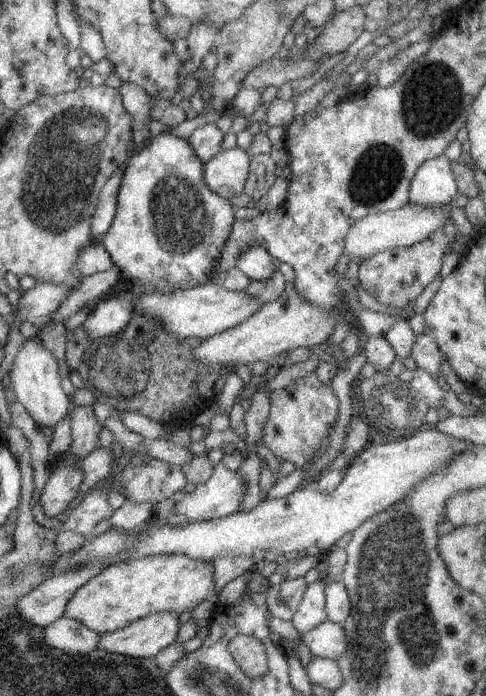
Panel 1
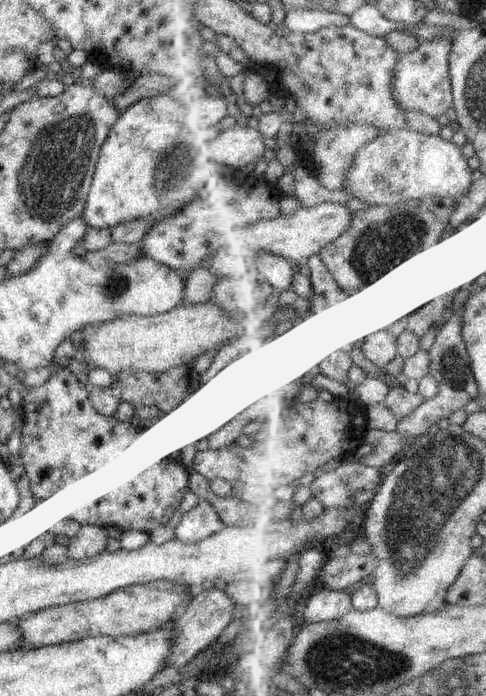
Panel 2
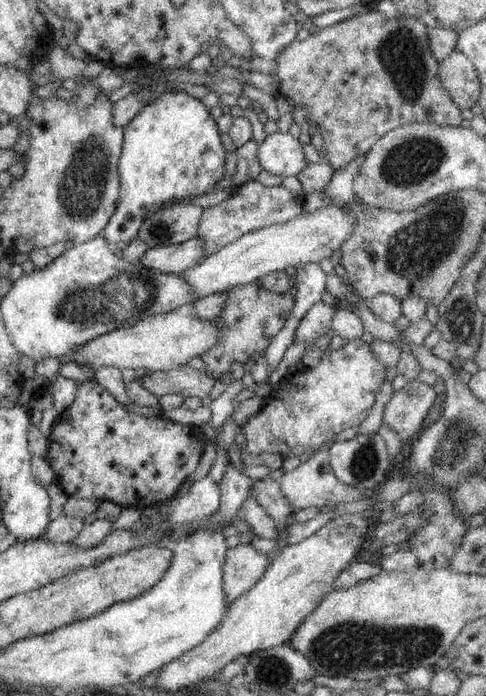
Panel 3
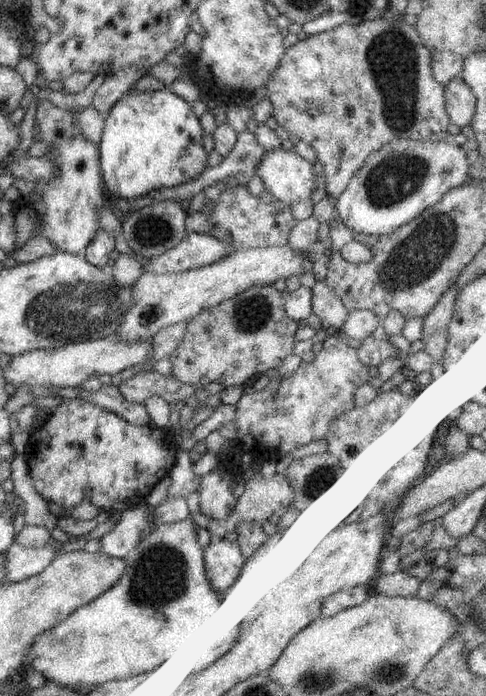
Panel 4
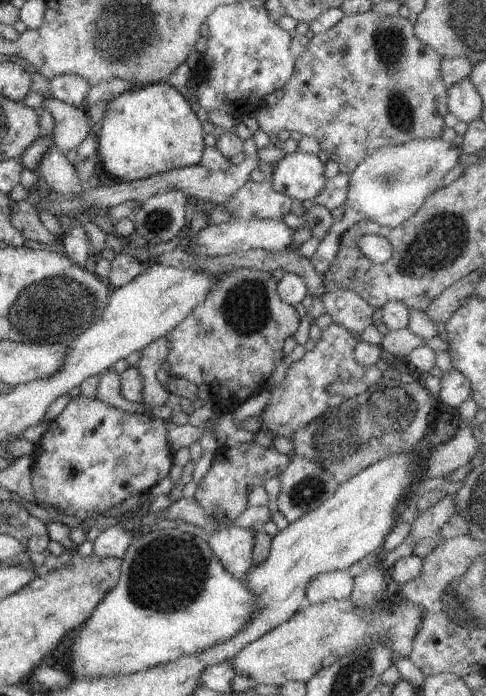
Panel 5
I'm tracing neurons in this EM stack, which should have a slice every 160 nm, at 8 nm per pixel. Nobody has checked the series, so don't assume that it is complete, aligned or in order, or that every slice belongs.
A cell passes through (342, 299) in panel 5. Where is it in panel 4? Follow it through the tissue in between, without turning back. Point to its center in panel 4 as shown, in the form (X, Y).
(360, 324)

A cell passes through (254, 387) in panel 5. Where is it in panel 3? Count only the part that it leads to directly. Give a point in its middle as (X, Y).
(254, 313)

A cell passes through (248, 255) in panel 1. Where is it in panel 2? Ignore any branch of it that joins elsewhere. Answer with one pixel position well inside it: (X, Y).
(277, 270)

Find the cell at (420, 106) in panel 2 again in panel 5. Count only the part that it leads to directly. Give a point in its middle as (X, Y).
(463, 101)

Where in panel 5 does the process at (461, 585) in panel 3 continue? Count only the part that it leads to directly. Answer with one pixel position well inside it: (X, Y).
(318, 637)

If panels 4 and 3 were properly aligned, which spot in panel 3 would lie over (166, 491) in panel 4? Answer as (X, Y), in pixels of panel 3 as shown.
(196, 483)

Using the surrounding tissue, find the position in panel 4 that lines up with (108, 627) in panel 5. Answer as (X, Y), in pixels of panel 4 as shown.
(104, 625)

